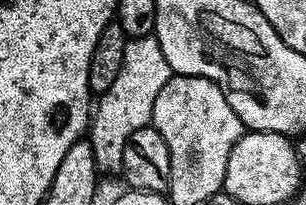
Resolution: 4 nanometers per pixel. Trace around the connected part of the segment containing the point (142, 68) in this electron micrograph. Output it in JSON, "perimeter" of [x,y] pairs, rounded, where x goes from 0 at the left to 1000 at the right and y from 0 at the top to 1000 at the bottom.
{"perimeter":[[[507,171],[422,180],[408,215],[405,283],[386,376],[317,493],[317,537],[304,541],[288,688],[307,732],[310,810],[324,844],[389,844],[402,824],[399,771],[412,693],[438,639],[480,620],[493,600],[503,493],[516,449],[569,366]]]}

